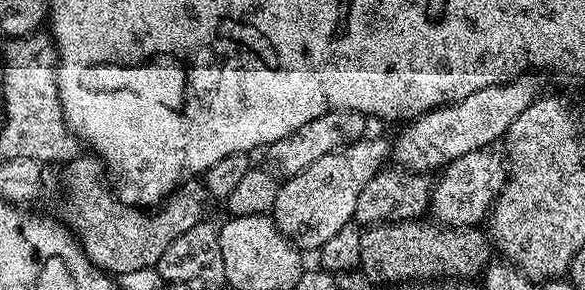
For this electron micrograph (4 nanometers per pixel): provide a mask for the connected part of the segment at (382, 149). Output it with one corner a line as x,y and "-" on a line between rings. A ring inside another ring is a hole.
373,134
357,140
355,144
349,144
347,148
341,148
332,154
324,154
324,158
312,162
312,166
279,183
272,213
274,224
295,248
320,250
324,242
328,242
328,238
334,237
344,225
354,220
360,190
368,186
370,179
391,159
391,156
391,141

